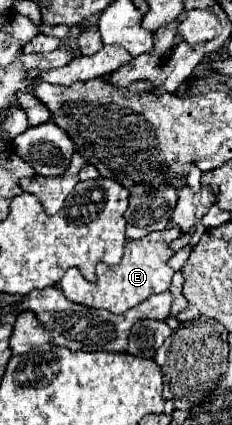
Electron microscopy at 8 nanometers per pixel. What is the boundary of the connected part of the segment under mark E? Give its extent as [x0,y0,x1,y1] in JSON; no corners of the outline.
[59,232,173,314]

